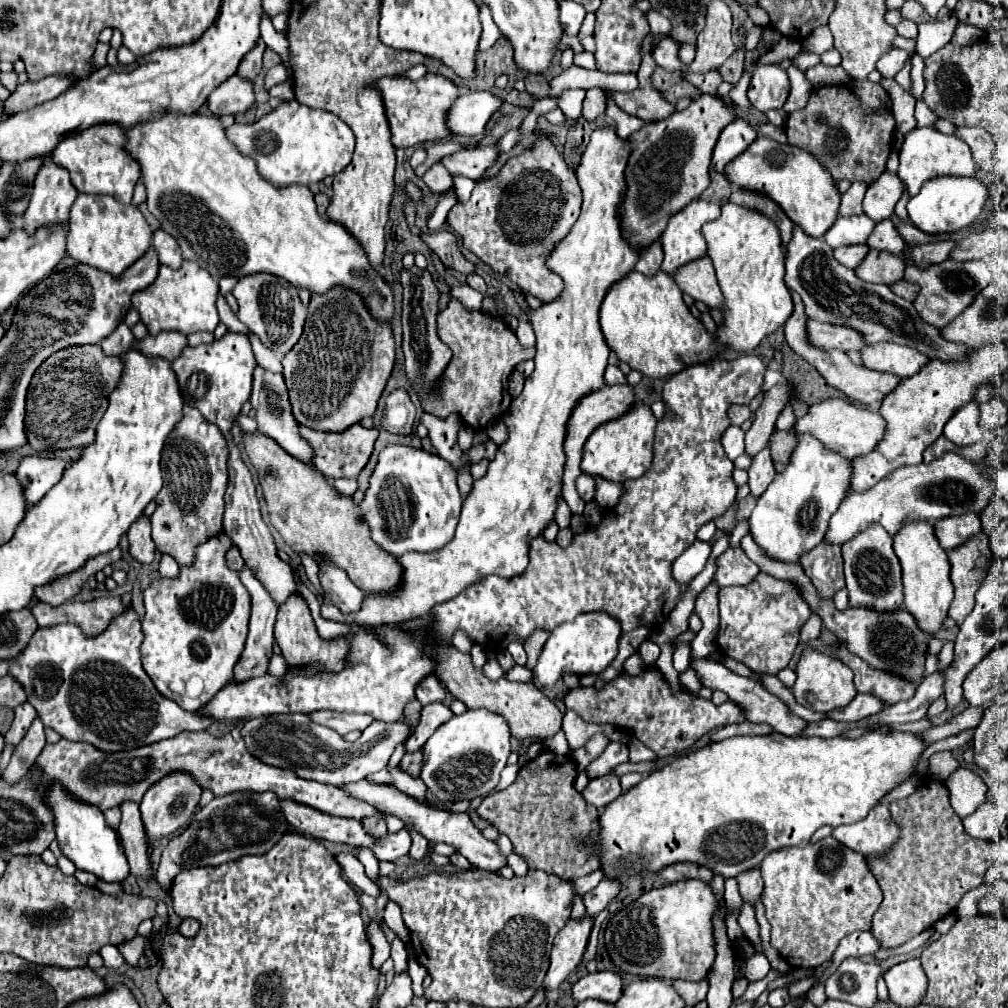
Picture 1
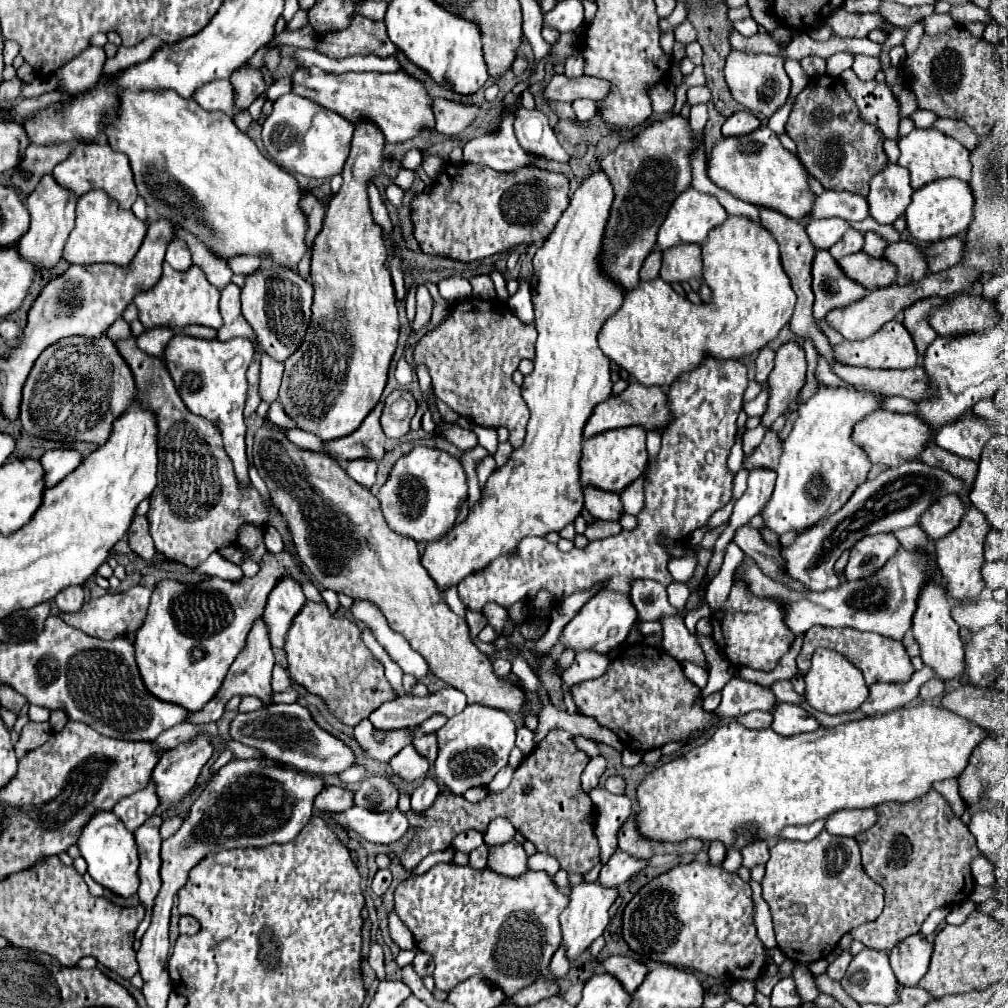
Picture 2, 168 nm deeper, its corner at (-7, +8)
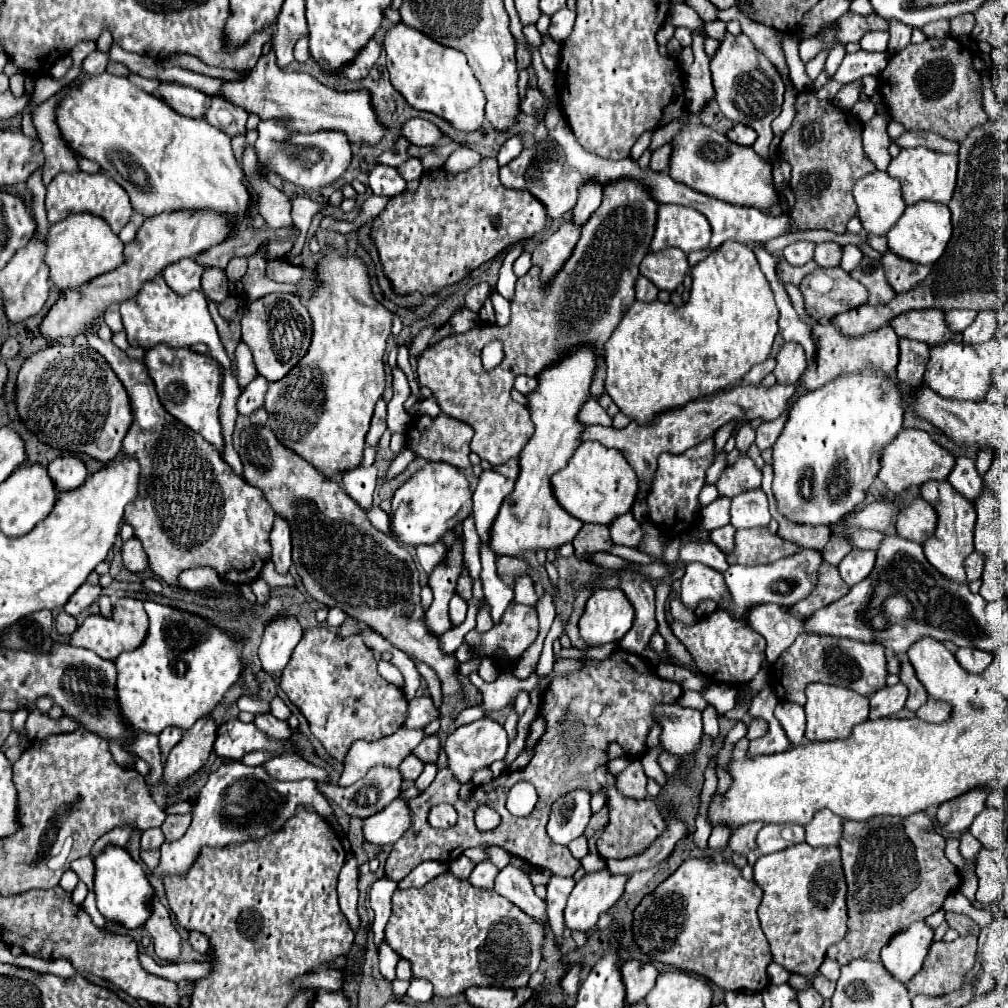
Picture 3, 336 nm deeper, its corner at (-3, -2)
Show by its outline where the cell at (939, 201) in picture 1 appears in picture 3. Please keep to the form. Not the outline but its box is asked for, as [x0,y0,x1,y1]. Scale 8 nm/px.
[887,200,953,264]

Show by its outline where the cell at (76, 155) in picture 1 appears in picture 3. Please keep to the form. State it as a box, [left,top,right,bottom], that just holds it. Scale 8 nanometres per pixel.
[45,172,133,234]

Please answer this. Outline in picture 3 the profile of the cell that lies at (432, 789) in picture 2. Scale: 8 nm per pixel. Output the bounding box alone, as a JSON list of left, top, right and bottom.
[415,764,437,792]

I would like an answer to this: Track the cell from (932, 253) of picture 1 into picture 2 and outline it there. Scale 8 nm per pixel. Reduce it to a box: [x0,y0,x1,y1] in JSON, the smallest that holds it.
[883,242,927,286]

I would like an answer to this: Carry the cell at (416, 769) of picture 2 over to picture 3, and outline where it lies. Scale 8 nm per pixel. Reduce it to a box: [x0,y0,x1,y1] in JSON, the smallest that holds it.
[399,756,423,782]

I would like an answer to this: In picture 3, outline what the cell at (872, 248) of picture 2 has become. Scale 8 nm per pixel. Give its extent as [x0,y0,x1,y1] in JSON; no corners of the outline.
[841,244,863,272]

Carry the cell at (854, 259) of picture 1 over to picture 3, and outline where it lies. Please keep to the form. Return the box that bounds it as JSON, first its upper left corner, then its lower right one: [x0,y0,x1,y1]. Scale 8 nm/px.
[815,242,843,268]

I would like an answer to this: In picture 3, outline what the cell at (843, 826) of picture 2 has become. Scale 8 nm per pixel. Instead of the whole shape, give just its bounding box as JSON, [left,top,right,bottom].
[805,810,843,846]

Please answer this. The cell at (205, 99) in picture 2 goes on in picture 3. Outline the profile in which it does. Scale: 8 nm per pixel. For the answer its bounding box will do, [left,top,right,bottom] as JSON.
[157,82,211,118]

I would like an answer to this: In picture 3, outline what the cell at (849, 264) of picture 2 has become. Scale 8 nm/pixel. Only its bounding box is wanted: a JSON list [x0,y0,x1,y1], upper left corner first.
[801,268,867,320]

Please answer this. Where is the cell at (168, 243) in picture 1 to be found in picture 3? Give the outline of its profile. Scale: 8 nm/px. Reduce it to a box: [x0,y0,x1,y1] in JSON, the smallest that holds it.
[163,258,201,294]

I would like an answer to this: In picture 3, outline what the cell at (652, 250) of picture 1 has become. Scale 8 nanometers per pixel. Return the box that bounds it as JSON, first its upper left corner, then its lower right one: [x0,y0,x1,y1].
[635,276,659,302]

